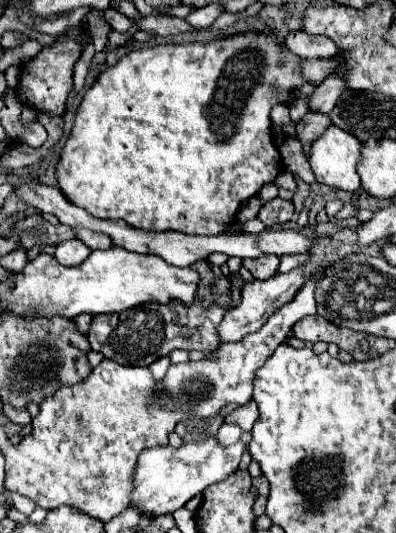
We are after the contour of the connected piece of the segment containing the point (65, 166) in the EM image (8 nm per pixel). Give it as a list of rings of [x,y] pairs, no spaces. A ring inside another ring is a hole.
[[[243,32],[233,36],[215,38],[209,42],[189,42],[189,44],[161,44],[153,48],[143,48],[129,52],[123,56],[115,66],[105,70],[97,82],[85,92],[83,102],[79,104],[75,126],[71,130],[71,136],[61,152],[61,162],[57,164],[57,182],[61,192],[77,206],[85,208],[95,218],[115,220],[121,218],[133,228],[141,228],[147,232],[165,232],[165,230],[177,230],[183,234],[203,234],[203,236],[215,236],[225,232],[225,228],[235,220],[241,204],[255,196],[265,184],[273,182],[279,172],[283,170],[281,154],[273,140],[273,122],[269,112],[275,104],[279,104],[275,90],[297,90],[309,80],[303,76],[303,58],[297,58],[295,54],[289,54],[285,50],[285,44],[279,42],[275,32]]]

